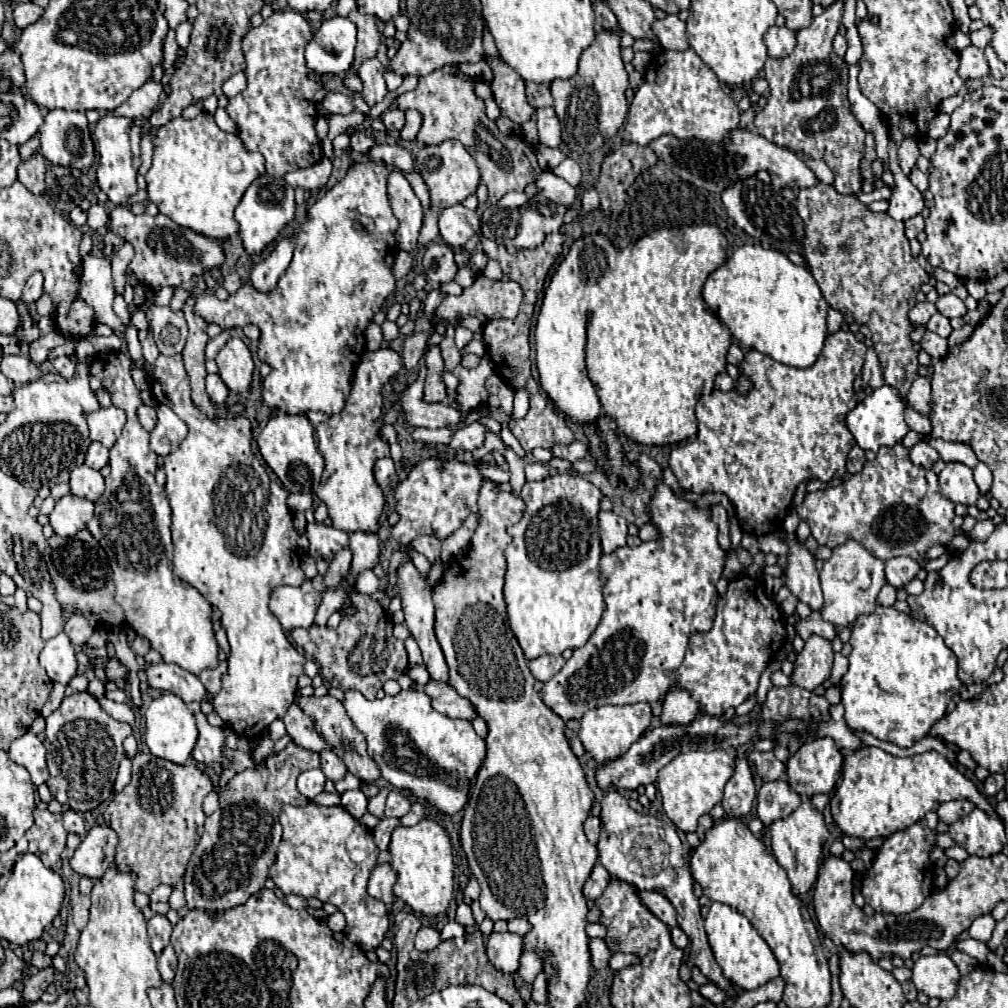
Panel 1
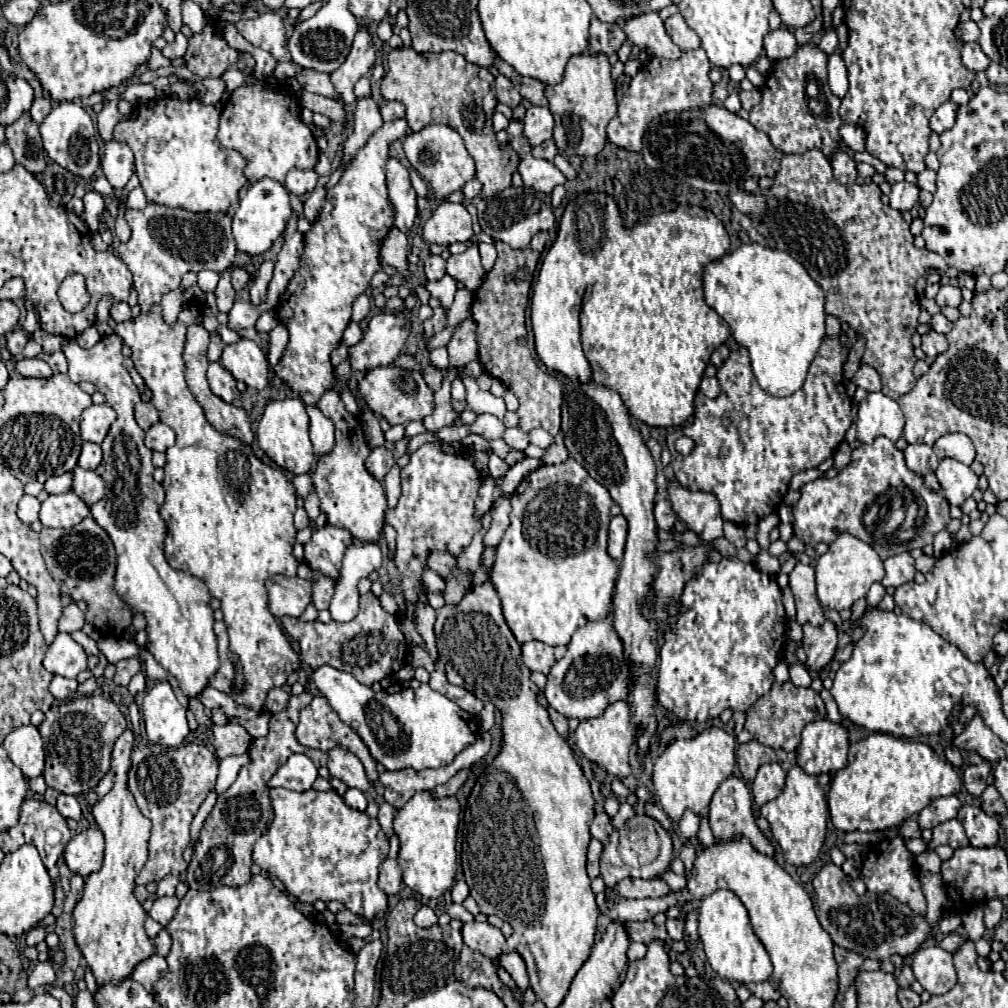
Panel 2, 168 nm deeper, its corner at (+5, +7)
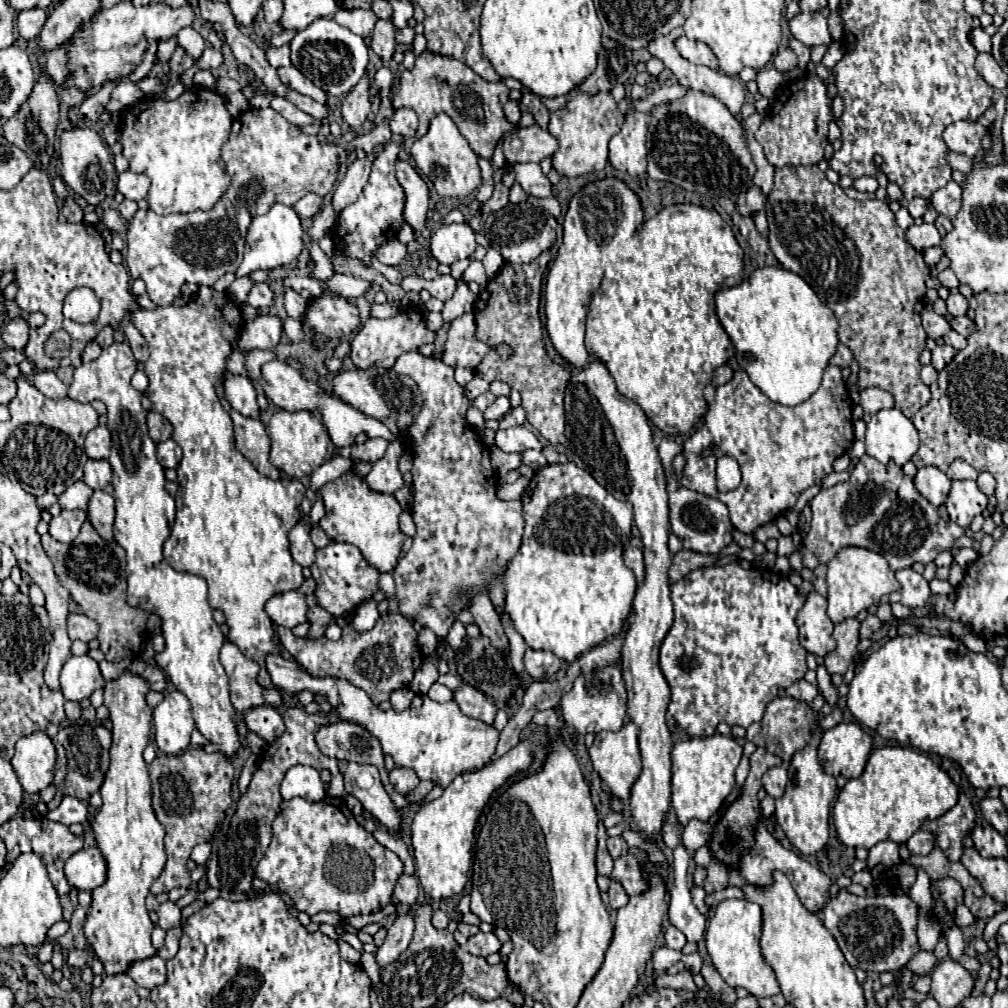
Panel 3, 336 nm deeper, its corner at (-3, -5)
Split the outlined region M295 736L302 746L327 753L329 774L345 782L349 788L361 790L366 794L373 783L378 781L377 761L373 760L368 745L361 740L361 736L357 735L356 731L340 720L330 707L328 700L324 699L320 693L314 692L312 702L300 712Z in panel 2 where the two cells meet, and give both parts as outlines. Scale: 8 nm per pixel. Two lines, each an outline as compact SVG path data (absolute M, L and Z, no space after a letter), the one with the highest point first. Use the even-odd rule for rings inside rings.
M314 692L312 702L300 712L295 736L302 746L322 750L324 753L328 753L334 747L349 750L349 752L356 754L360 758L362 765L364 765L368 781L371 783L378 781L379 773L376 770L377 761L373 760L368 745L365 744L364 740L361 740L361 736L357 735L356 731L353 731L352 728L348 727L348 724L340 720L340 717L330 707L328 700L324 699L324 696L321 696L320 693Z
M334 747L328 751L327 756L327 767L331 777L338 778L349 788L361 790L365 794L373 786L373 783L368 781L364 765L356 754Z

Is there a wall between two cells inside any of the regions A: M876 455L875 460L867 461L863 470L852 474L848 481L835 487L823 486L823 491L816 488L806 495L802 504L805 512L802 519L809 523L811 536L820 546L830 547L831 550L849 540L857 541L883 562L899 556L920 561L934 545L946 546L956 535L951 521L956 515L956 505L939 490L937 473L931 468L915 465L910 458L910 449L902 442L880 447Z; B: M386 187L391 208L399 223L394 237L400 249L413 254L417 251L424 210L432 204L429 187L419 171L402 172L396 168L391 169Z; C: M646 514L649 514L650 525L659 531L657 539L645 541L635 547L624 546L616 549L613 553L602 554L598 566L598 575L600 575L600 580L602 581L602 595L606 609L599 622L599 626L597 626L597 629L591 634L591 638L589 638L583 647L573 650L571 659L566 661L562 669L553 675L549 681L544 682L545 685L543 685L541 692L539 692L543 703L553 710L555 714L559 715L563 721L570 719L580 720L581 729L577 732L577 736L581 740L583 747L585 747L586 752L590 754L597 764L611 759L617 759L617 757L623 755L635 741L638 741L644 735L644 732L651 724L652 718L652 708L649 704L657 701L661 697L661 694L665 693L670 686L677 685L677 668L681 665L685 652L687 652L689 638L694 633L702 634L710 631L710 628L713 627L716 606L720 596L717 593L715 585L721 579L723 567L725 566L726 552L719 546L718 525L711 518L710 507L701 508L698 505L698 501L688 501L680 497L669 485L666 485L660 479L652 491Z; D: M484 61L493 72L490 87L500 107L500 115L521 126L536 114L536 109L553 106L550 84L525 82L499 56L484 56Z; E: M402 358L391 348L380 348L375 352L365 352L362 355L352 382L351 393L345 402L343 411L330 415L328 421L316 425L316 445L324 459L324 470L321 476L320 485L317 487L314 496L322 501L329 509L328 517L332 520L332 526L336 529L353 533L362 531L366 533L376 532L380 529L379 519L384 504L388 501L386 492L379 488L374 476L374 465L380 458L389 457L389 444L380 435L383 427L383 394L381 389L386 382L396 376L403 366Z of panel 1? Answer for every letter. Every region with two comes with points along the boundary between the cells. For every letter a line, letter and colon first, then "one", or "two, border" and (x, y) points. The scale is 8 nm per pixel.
A: one
B: two, border (403, 172), (404, 178), (424, 209)
C: two, border (649, 703), (639, 701), (622, 705), (602, 704), (587, 710), (580, 719)
D: two, border (526, 82), (525, 97), (535, 109)
E: one

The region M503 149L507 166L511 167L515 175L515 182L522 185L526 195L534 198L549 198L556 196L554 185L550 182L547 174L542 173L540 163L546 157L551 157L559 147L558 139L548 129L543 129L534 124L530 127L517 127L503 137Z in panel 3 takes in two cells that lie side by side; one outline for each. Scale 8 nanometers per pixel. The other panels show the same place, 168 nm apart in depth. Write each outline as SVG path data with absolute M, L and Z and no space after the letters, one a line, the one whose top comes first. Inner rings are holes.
M538 124L525 128L517 127L507 133L502 141L507 166L515 163L539 163L554 155L559 147L556 136Z
M515 163L511 165L515 182L522 185L526 195L534 198L549 198L556 196L554 185L547 174L542 173L540 163Z

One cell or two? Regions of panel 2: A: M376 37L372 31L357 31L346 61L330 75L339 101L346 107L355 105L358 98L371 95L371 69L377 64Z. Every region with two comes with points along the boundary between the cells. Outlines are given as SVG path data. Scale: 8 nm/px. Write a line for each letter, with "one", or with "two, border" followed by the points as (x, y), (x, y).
A: two, border (369, 77), (364, 75), (353, 86), (353, 92), (357, 98)

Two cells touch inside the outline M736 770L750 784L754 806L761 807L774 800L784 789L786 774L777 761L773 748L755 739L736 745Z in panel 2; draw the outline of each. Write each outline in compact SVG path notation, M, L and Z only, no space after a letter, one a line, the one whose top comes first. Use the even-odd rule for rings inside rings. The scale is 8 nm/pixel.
M755 739L745 744L736 745L736 770L744 781L750 783L757 776L762 764L776 762L776 753L773 748L764 746Z
M778 761L762 764L754 781L749 783L754 806L761 807L774 800L784 789L787 772L780 764Z

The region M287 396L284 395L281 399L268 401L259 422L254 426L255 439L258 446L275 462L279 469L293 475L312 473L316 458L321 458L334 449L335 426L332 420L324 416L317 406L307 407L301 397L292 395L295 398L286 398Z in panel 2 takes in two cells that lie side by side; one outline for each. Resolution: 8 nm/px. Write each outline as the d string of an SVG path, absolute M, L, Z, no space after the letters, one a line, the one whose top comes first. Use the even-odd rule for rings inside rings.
M292 395L295 398L286 398L287 396L268 401L259 422L254 426L255 439L279 469L293 475L312 473L316 457L310 441L307 405L297 395Z
M317 406L307 407L310 417L309 435L315 457L321 458L334 449L335 426L330 418L324 416Z

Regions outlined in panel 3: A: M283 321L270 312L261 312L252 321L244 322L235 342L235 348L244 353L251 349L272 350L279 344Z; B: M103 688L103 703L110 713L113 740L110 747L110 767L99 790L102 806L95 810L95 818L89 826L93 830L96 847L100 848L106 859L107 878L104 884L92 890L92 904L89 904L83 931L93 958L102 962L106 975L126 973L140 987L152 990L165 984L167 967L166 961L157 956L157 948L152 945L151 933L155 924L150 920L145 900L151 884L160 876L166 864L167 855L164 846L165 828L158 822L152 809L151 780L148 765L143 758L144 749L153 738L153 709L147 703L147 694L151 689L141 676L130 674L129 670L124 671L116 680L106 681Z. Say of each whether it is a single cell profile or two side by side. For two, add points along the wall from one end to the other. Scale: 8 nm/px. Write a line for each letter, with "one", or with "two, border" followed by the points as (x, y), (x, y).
A: one
B: two, border (156, 955), (154, 954), (136, 961), (126, 972)

